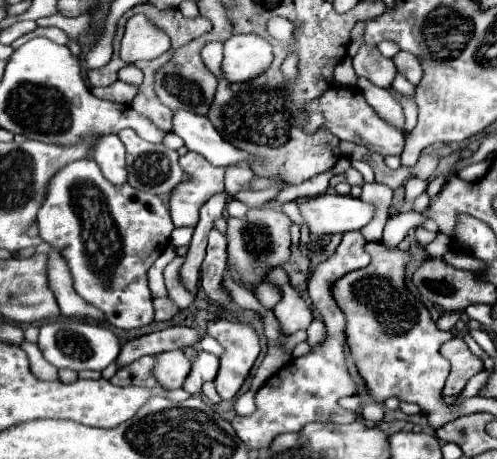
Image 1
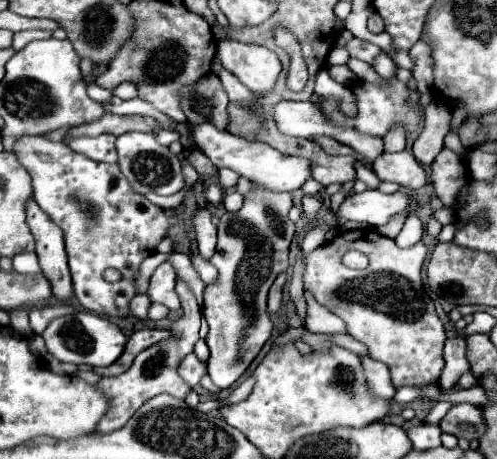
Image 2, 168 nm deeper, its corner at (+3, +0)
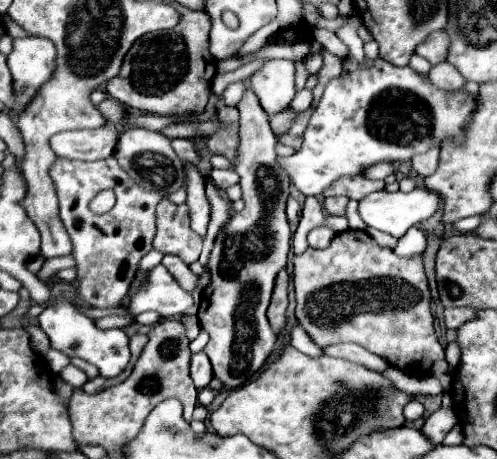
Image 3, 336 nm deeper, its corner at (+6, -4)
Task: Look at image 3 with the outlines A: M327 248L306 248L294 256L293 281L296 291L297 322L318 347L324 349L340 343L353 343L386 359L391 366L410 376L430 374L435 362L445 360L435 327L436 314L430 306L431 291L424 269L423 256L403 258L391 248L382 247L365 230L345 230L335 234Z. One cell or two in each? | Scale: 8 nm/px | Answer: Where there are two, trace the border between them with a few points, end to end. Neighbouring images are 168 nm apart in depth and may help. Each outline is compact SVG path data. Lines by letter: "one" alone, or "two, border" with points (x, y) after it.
A: one

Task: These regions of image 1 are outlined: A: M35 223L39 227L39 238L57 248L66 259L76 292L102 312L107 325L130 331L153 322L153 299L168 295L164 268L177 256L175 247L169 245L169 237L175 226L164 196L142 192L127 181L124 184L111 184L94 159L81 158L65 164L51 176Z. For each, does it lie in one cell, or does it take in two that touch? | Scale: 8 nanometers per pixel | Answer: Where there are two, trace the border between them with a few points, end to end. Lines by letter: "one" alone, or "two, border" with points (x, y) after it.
A: two, border (169, 245), (149, 266), (146, 273), (147, 286), (153, 298)

